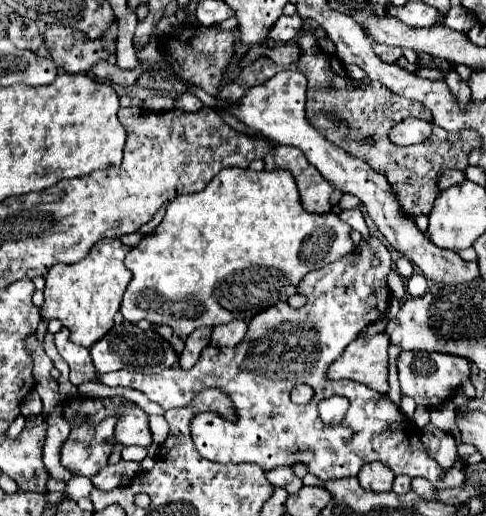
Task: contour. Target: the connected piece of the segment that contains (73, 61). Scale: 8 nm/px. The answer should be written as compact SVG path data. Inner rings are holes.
M52 24L44 32L44 44L58 68L74 74L84 74L94 64L108 60L108 56L116 52L116 32L118 30L114 24L114 28L110 28L102 40L88 40L86 36L76 34L66 26Z

